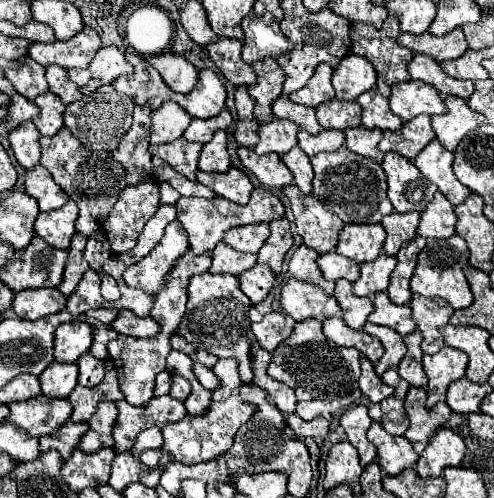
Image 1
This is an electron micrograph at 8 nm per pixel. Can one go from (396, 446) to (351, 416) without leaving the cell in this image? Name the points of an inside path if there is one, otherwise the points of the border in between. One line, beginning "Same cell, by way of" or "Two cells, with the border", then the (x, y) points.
Two cells, with the border (374, 422), (372, 423), (370, 430), (368, 431), (367, 438), (372, 442), (372, 445), (374, 445), (374, 447), (376, 448), (377, 460)

